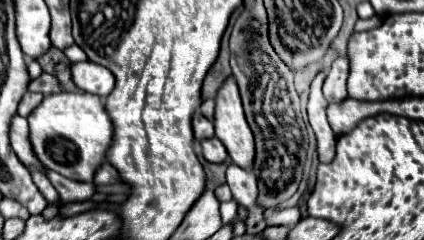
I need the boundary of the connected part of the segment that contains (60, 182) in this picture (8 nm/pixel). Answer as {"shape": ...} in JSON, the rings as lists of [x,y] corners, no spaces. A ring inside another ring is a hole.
{"shape":[[[46,170],[50,182],[54,184],[54,188],[58,190],[62,202],[82,202],[82,200],[90,200],[96,194],[96,186],[92,182],[74,182],[66,176],[60,176],[58,172]]]}

